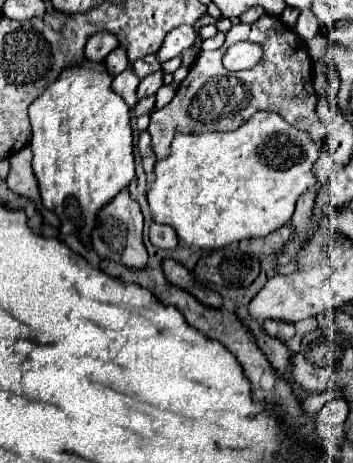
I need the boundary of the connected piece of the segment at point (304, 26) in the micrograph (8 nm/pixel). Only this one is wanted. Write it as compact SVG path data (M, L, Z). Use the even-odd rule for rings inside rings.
M296 21L296 33L300 37L314 37L318 21Z

